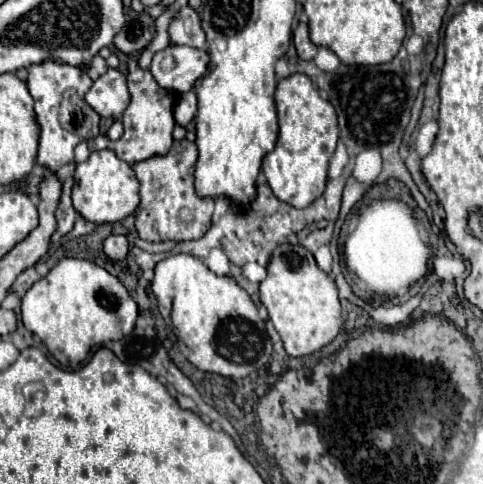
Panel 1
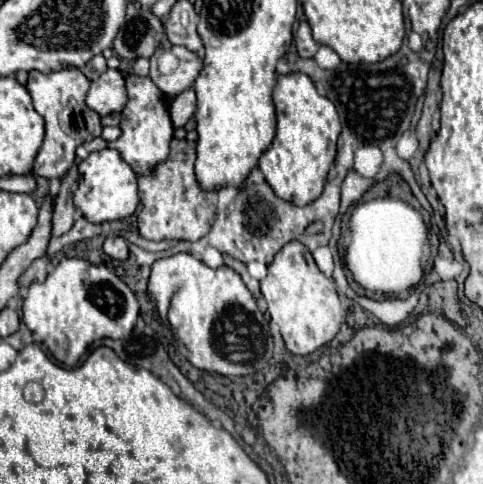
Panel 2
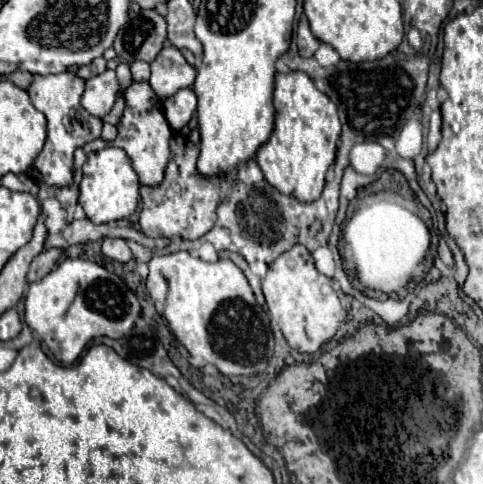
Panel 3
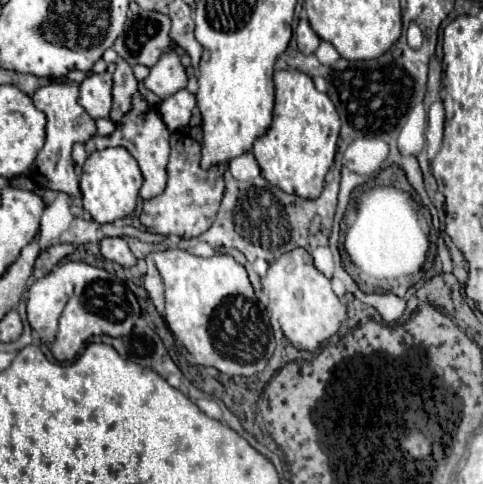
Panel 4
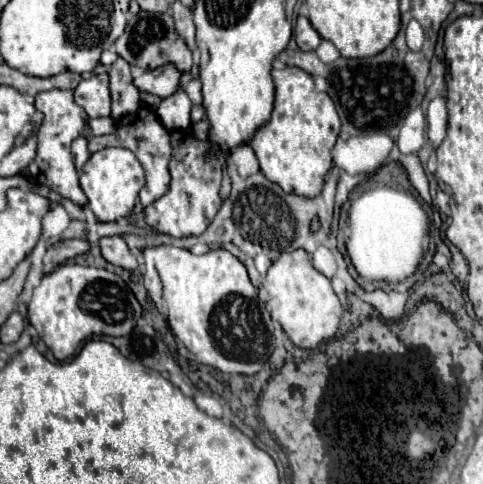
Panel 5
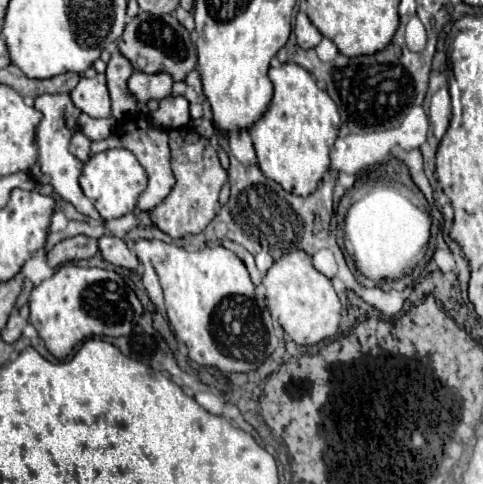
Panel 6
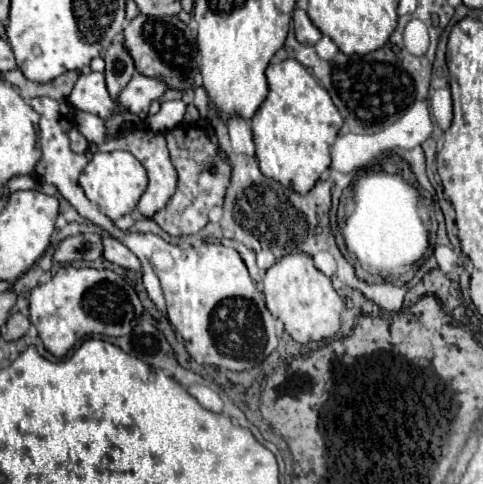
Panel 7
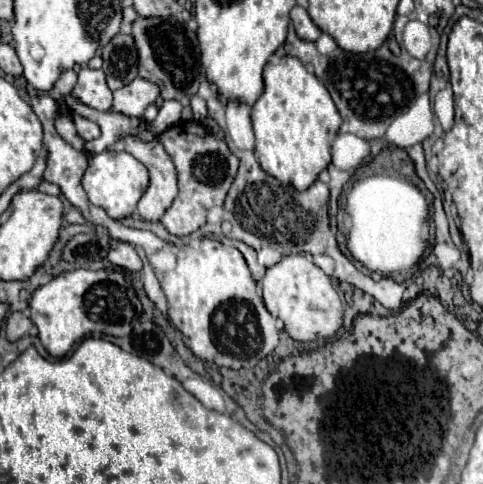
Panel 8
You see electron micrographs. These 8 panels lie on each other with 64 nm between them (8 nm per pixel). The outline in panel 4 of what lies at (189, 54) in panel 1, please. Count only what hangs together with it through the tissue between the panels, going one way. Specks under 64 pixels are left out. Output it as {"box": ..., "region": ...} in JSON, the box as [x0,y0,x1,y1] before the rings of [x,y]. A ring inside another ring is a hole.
{"box":[144,52,188,100],"region":[[[164,52],[160,60],[150,68],[150,76],[144,80],[144,86],[152,90],[162,100],[186,88],[188,74],[176,52]]]}

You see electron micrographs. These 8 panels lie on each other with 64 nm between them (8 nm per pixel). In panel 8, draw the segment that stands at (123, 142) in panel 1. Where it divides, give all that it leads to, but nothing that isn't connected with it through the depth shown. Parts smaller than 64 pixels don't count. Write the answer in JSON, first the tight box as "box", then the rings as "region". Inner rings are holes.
{"box":[108,136,178,220],"region":[[[126,136],[124,140],[118,140],[116,144],[112,144],[108,150],[124,150],[124,152],[132,154],[136,160],[140,160],[148,168],[148,172],[150,172],[150,184],[148,184],[148,190],[144,192],[144,196],[138,202],[138,214],[144,220],[160,220],[160,216],[170,208],[172,200],[178,194],[176,168],[172,164],[170,156],[164,152],[164,146],[160,144],[160,140],[152,138],[152,140],[146,142],[146,140],[138,140],[138,136]]]}

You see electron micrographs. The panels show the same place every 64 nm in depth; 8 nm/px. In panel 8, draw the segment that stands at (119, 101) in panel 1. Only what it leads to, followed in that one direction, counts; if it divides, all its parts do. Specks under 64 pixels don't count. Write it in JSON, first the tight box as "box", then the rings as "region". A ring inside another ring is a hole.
{"box":[72,68,112,112],"region":[[[82,68],[78,72],[78,82],[72,90],[72,96],[92,110],[98,110],[98,112],[112,110],[112,92],[106,86],[102,70]]]}

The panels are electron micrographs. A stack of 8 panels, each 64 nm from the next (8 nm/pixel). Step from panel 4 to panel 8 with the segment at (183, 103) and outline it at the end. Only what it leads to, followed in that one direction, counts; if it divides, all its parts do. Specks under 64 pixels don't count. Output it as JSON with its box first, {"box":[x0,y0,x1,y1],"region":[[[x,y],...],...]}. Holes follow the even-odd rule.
{"box":[148,100,182,136],"region":[[[164,100],[158,116],[148,124],[150,132],[154,136],[160,136],[160,132],[164,132],[172,124],[178,124],[180,122],[180,114],[182,114],[182,104],[178,100]]]}

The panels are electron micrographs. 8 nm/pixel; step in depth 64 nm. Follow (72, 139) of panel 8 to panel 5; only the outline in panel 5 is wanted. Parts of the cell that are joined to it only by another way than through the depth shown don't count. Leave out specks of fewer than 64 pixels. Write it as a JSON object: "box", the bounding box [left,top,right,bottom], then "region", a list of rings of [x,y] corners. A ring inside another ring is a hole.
{"box":[72,138,90,172],"region":[[[76,138],[76,140],[72,142],[72,156],[74,156],[74,162],[76,162],[78,172],[80,172],[80,168],[84,166],[84,162],[88,160],[88,156],[90,156],[86,144],[88,144],[86,138]]]}

